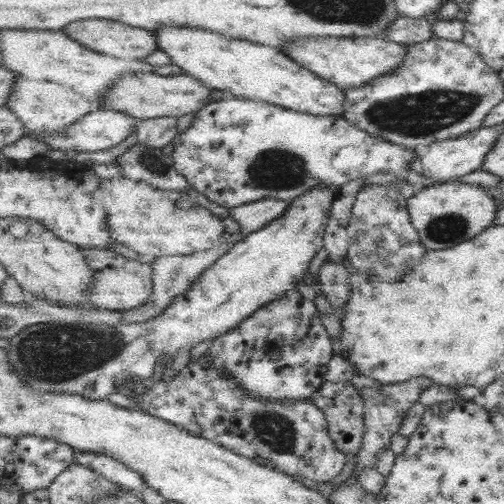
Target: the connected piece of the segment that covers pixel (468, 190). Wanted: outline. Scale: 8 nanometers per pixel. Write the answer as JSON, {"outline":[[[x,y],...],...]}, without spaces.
{"outline":[[[455,180],[427,186],[407,202],[412,223],[417,227],[421,241],[432,250],[453,248],[479,236],[494,225],[499,208],[499,201],[487,188]]]}

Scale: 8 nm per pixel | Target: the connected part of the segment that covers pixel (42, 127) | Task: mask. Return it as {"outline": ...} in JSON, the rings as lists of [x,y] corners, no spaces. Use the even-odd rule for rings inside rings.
{"outline":[[[22,75],[15,82],[15,88],[13,88],[13,94],[9,98],[7,106],[20,117],[26,128],[37,136],[59,134],[65,128],[77,123],[77,120],[84,119],[85,116],[96,110],[92,101],[81,93],[67,88],[65,84],[57,84],[47,80],[31,80]]]}

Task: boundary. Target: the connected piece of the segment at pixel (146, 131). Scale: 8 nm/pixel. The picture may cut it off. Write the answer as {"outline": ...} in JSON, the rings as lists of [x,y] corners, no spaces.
{"outline":[[[157,118],[141,121],[138,125],[138,138],[147,149],[161,149],[173,143],[179,136],[183,122],[172,118]]]}

